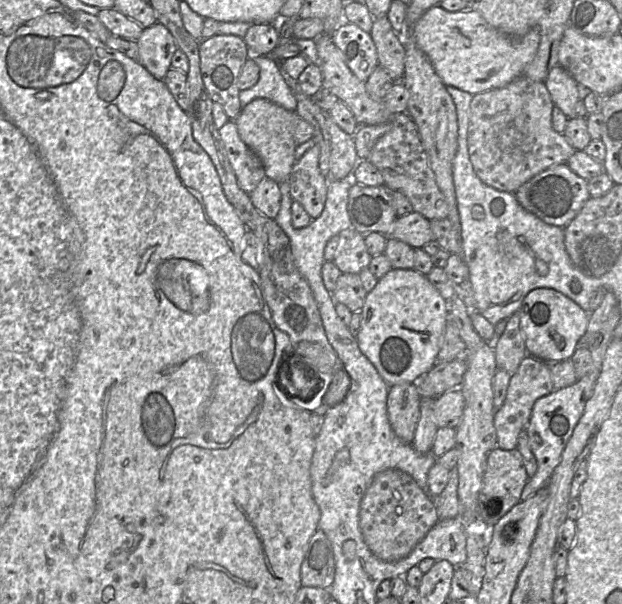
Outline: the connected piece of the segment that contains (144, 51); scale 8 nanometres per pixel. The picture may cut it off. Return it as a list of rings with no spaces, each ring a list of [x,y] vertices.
[[[160,23],[144,28],[137,39],[138,62],[155,78],[163,80],[171,68],[171,60],[178,49],[174,37]]]

